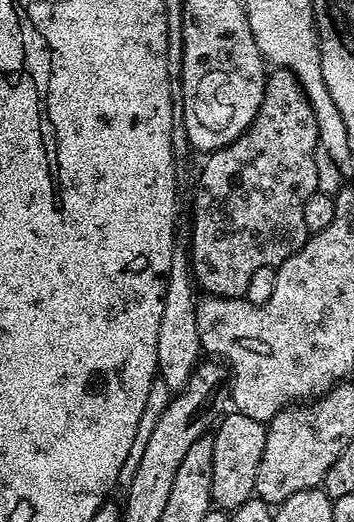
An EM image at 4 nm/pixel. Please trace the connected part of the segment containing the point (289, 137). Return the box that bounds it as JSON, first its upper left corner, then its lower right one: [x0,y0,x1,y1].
[190,67,318,297]

